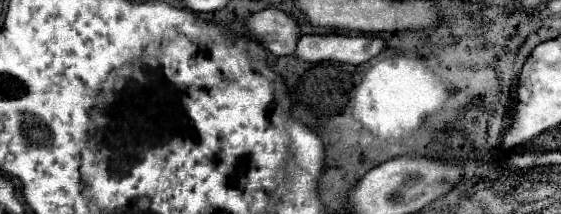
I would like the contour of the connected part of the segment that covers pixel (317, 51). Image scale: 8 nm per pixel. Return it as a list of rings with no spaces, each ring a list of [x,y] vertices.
[[[314,34],[302,36],[296,44],[294,58],[300,62],[342,62],[342,64],[362,64],[384,48],[382,38],[366,36],[344,36],[344,34]]]

